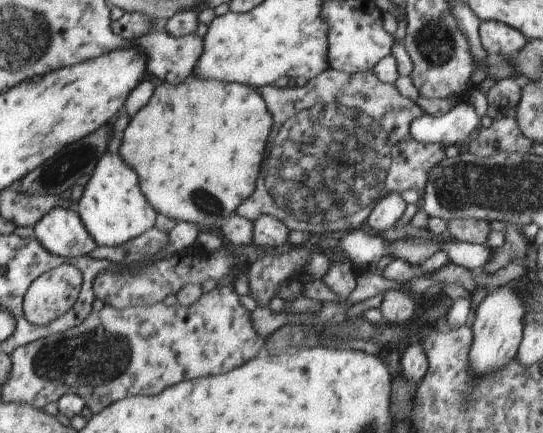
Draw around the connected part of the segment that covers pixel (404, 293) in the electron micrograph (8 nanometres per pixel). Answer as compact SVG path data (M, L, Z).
M407 288L387 290L383 293L380 310L385 322L402 325L413 318L415 302Z

